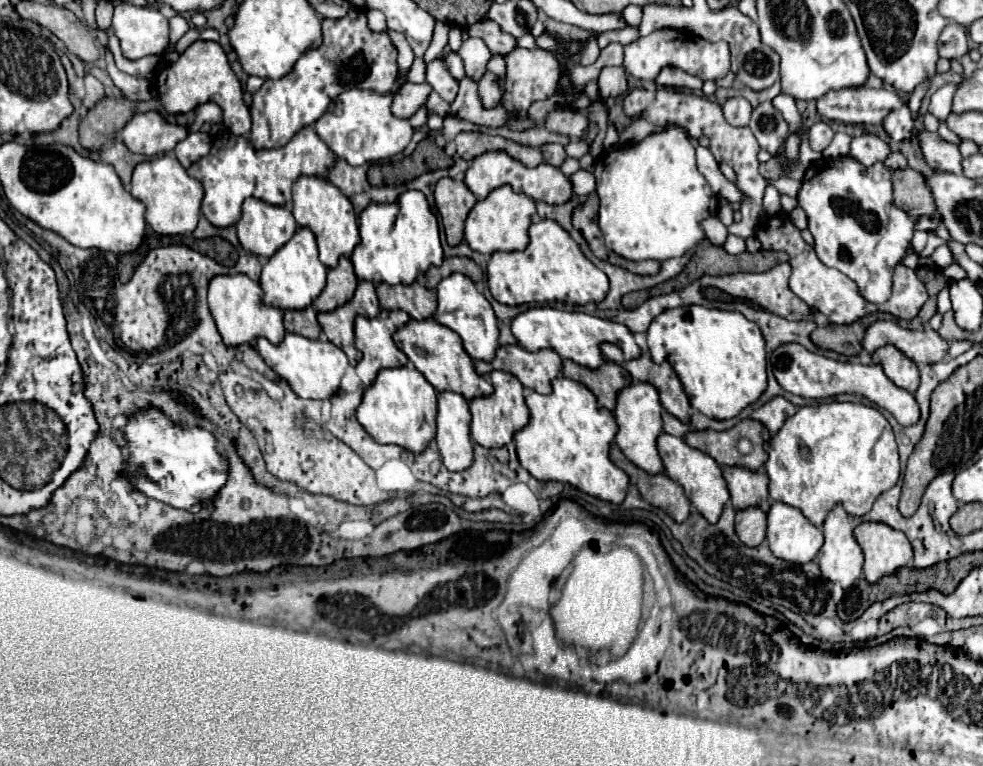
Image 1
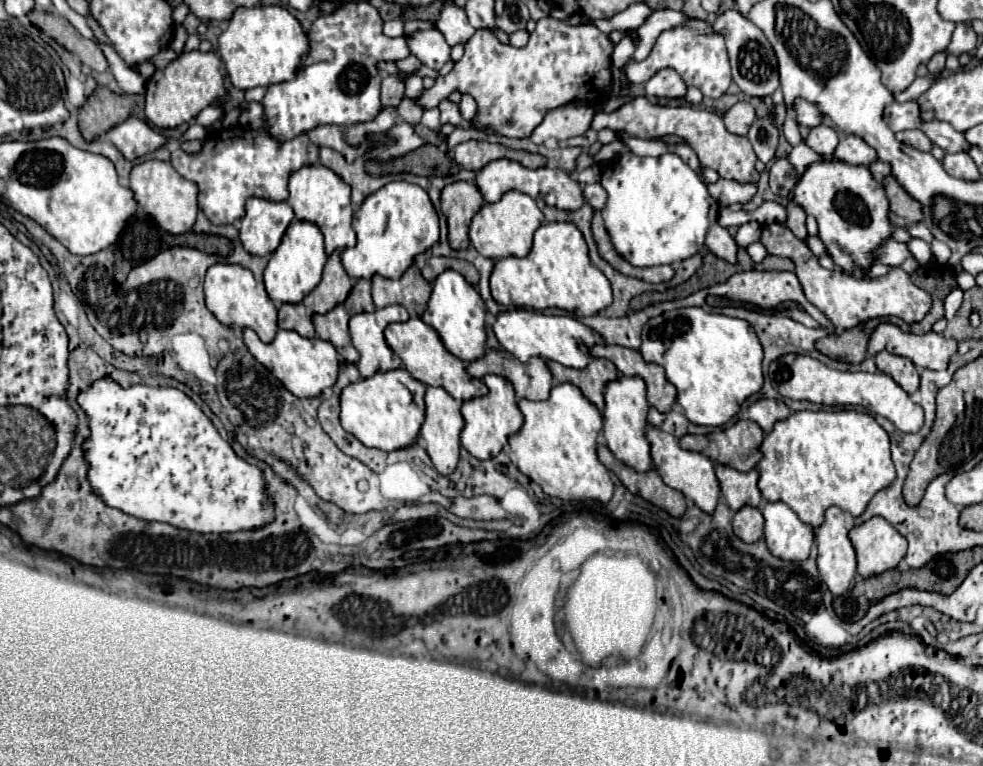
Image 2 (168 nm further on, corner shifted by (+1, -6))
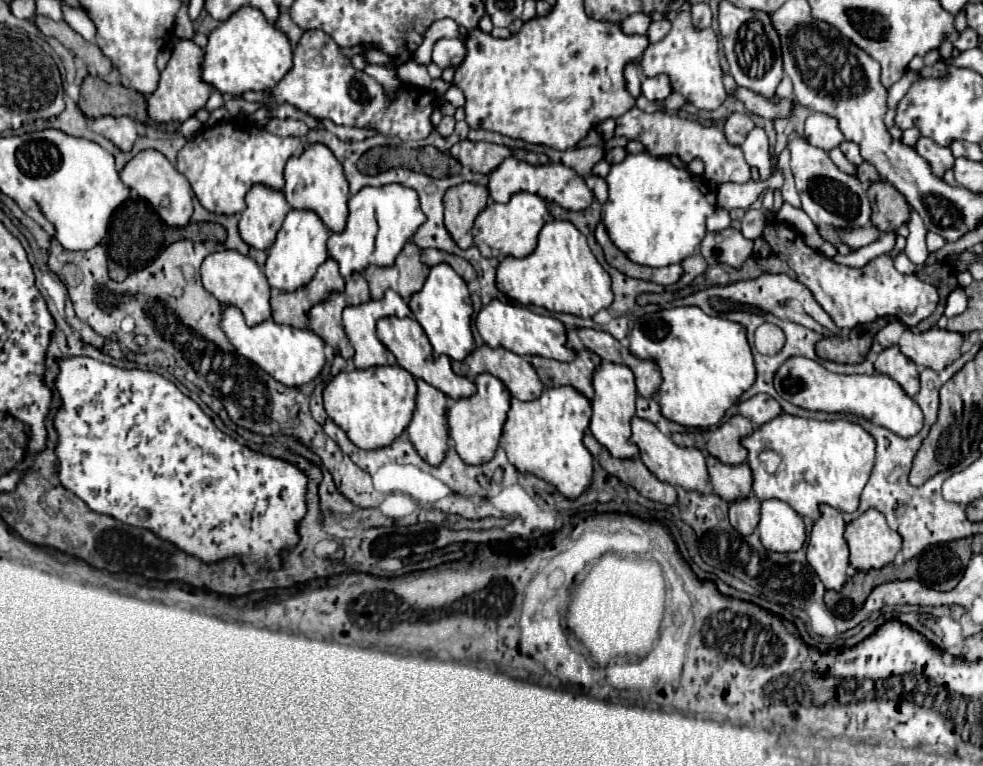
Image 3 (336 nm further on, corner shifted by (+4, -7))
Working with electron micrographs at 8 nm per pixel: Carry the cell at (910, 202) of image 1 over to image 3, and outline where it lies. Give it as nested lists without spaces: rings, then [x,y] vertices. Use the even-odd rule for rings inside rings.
[[[870,184],[868,198],[872,202],[872,224],[880,232],[896,232],[902,224],[910,220],[910,206],[892,184]]]

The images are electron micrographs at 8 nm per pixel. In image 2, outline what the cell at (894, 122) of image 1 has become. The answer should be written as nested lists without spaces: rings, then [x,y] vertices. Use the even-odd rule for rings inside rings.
[[[921,129],[901,131],[901,133],[897,133],[897,139],[899,139],[901,143],[909,143],[911,147],[915,147],[915,149],[919,149],[919,151],[931,151],[931,147],[933,147],[931,139],[929,139]]]

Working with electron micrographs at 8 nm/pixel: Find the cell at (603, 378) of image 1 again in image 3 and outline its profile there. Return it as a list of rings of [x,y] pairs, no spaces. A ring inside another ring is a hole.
[[[582,350],[576,354],[576,358],[572,362],[558,362],[558,360],[542,358],[542,356],[532,356],[530,362],[536,368],[536,372],[546,388],[572,386],[578,392],[582,392],[588,400],[594,398],[592,376],[602,364],[598,354],[594,354],[590,350]]]

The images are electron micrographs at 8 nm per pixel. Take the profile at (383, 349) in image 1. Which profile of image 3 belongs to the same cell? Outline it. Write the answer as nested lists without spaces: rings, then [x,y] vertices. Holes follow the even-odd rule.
[[[388,290],[384,294],[384,298],[380,298],[380,300],[370,300],[366,304],[344,308],[344,330],[346,330],[346,336],[350,338],[350,344],[356,350],[356,354],[354,354],[356,368],[366,370],[366,368],[372,368],[372,366],[392,366],[396,362],[392,352],[376,336],[376,322],[380,318],[386,318],[386,316],[398,316],[398,318],[410,316],[408,304],[396,292],[392,292],[392,290]]]

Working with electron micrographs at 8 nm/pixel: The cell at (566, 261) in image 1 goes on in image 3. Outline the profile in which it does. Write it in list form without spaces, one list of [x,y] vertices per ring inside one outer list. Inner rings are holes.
[[[552,220],[538,234],[538,246],[526,258],[504,258],[496,272],[498,290],[512,302],[532,304],[550,312],[566,312],[580,318],[592,318],[614,300],[610,276],[596,262],[586,244],[586,236],[572,222]]]

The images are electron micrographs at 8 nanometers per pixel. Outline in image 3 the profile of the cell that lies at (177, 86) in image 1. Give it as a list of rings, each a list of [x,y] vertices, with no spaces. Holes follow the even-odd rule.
[[[192,40],[178,42],[170,62],[160,72],[158,88],[146,98],[148,118],[152,122],[158,122],[158,124],[184,122],[188,116],[194,116],[200,108],[204,108],[212,86],[202,80],[202,62],[204,62],[204,50],[200,46],[196,46]]]

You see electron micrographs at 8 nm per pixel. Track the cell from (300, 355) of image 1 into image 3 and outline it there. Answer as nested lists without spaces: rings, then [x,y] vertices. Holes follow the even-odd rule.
[[[226,306],[222,312],[222,330],[226,332],[232,346],[250,362],[258,364],[262,370],[266,370],[274,380],[286,384],[286,386],[304,386],[314,382],[324,364],[324,342],[310,330],[298,330],[292,326],[280,326],[274,320],[266,320],[254,328],[246,326],[244,316],[238,308]]]

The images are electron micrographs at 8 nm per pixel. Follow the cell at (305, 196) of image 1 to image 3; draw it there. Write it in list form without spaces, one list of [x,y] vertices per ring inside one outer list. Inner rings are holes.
[[[314,144],[308,150],[304,150],[302,156],[290,158],[284,170],[284,178],[286,178],[284,196],[294,210],[310,210],[316,216],[320,216],[320,220],[330,232],[342,232],[342,228],[346,226],[348,216],[346,202],[350,198],[350,192],[340,162],[326,146]]]

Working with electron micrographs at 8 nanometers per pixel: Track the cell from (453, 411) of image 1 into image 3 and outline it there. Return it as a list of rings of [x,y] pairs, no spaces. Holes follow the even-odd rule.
[[[416,380],[416,384],[418,384],[416,410],[406,432],[416,452],[430,466],[438,466],[448,452],[448,428],[446,428],[448,396],[444,392],[438,392],[424,380]]]

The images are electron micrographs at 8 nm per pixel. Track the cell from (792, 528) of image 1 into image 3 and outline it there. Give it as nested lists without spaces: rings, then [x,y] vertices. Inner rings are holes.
[[[764,500],[758,524],[760,540],[772,552],[796,552],[806,542],[802,518],[782,500]]]

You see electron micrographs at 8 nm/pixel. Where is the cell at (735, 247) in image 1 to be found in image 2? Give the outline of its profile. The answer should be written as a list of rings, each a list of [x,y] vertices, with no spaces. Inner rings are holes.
[[[749,221],[749,223],[745,223],[745,225],[739,227],[739,231],[737,231],[737,235],[735,235],[735,241],[737,241],[737,245],[747,247],[749,243],[759,241],[761,231],[763,231],[763,227],[761,227],[757,221]]]

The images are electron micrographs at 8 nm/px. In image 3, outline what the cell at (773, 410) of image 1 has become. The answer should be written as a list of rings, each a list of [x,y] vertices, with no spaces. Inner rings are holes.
[[[756,394],[750,400],[740,402],[738,408],[740,408],[740,414],[746,416],[748,420],[752,420],[752,424],[756,428],[766,424],[766,422],[770,422],[778,414],[782,414],[780,404],[772,396],[768,396],[768,394]]]

